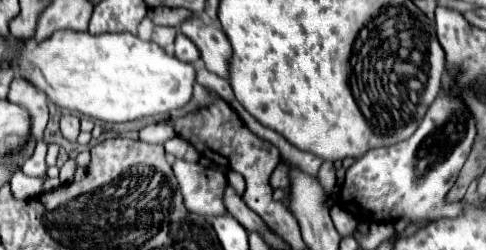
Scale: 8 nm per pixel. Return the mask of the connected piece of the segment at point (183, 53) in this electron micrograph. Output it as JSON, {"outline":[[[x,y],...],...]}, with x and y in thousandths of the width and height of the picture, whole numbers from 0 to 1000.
{"outline":[[[366,132],[362,140],[362,172],[358,172],[362,204],[358,220],[370,236],[370,244],[383,244],[383,252],[399,252],[412,236],[412,212],[407,212],[407,188],[379,140],[379,132]]]}

